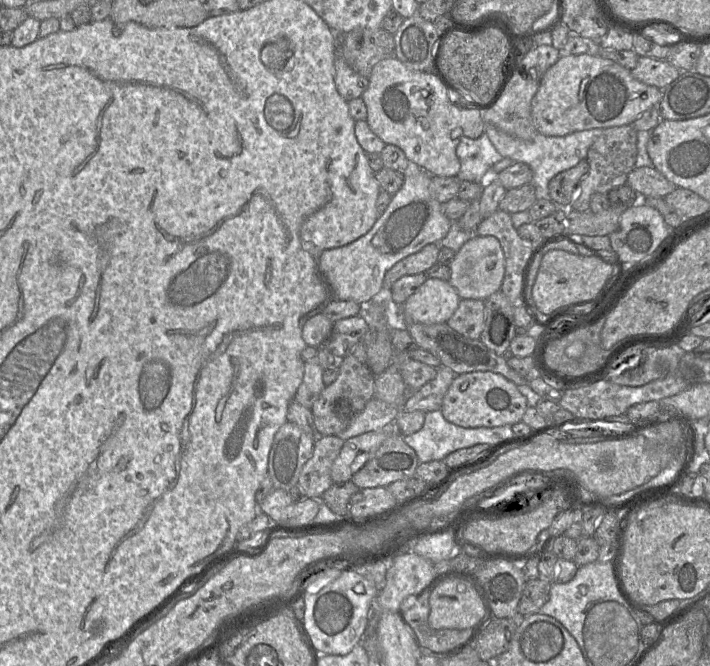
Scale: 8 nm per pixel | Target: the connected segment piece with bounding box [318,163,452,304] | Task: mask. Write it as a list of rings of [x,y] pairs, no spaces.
[[[410,163],[410,169],[403,173],[406,177],[403,186],[393,195],[387,209],[367,234],[348,245],[327,249],[321,253],[318,259],[318,270],[334,299],[354,301],[358,304],[369,302],[381,292],[384,276],[390,268],[405,257],[419,252],[426,245],[438,244],[448,234],[452,221],[443,212],[442,203],[430,193],[432,176],[413,163]]]

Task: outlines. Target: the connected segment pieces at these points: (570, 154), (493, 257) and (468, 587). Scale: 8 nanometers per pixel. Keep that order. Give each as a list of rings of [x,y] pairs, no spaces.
[[[492,124],[485,125],[485,133],[488,135],[496,150],[504,157],[514,162],[527,164],[532,172],[532,184],[536,189],[537,199],[551,200],[548,185],[557,174],[576,166],[581,160],[586,159],[587,152],[604,129],[596,128],[585,131],[577,131],[562,137],[545,136],[538,133],[532,140],[522,140],[499,130]]]
[[[476,236],[468,240],[449,264],[449,283],[461,299],[486,300],[500,290],[505,273],[505,257],[499,240],[494,236]]]
[[[449,578],[433,587],[428,623],[431,628],[474,629],[485,617],[485,605],[473,585],[459,578]]]

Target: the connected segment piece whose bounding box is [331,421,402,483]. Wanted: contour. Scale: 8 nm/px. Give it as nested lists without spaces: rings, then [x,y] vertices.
[[[395,421],[387,424],[380,431],[371,431],[346,440],[341,448],[338,457],[331,468],[331,478],[333,483],[343,483],[351,481],[352,476],[358,472],[365,463],[373,456],[380,445],[388,438],[402,435]]]

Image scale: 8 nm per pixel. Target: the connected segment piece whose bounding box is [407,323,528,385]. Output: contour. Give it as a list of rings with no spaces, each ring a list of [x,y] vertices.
[[[409,323],[407,331],[414,339],[417,347],[436,355],[440,359],[442,366],[448,367],[457,375],[471,372],[493,372],[504,376],[516,385],[528,385],[528,380],[524,376],[519,375],[508,366],[506,356],[497,355],[479,339],[473,340],[461,335],[450,328],[447,323]]]

